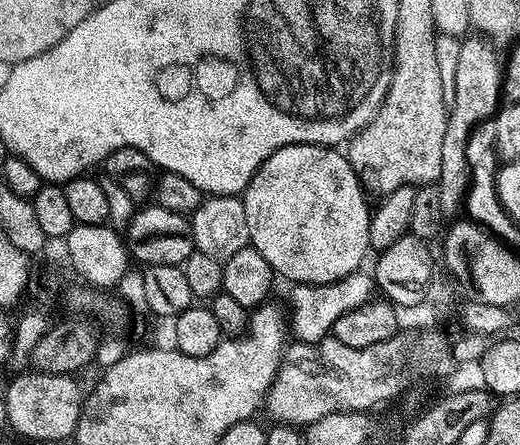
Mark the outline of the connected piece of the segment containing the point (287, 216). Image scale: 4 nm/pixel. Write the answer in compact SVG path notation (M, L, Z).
M298 143L297 145L277 149L253 173L253 177L247 188L244 189L241 198L245 209L245 225L247 226L247 237L250 246L255 247L257 253L261 253L261 257L265 257L265 261L269 261L269 265L275 270L275 274L280 280L288 279L288 284L291 285L300 283L325 285L333 281L341 281L341 277L349 277L349 273L358 271L364 266L363 258L369 255L369 221L371 220L372 208L369 203L367 207L368 196L363 190L363 184L353 173L347 161L347 156L342 150L335 147L318 147L315 143Z

